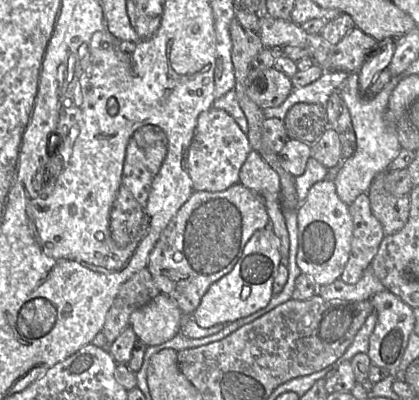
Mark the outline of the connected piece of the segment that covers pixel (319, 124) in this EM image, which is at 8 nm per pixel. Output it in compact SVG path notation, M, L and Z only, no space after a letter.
M313 103L294 104L283 119L289 139L314 145L329 127L325 107Z

